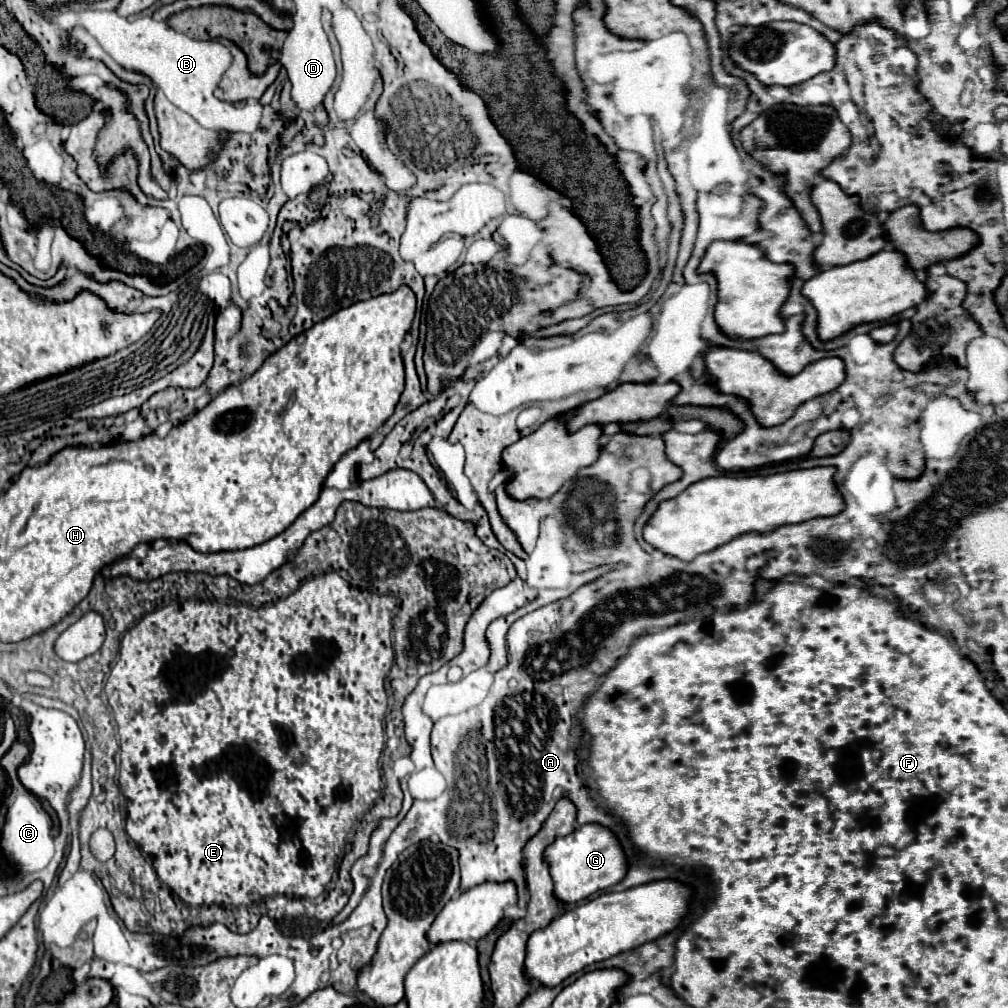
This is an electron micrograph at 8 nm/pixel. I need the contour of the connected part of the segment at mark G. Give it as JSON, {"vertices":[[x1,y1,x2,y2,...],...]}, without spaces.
{"vertices":[[588,823,576,827,572,835,558,837,544,851,544,859,550,865,550,875,554,879,554,895,564,903,576,903,590,897,596,891,604,891,620,883,628,873,628,859,620,839,610,827]]}

